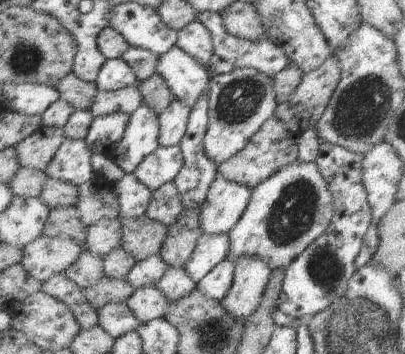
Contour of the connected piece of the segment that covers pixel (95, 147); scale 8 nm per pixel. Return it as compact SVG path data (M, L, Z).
M115 113L94 118L86 138L89 150L111 158L111 152L123 138L129 117L130 114L127 113Z

